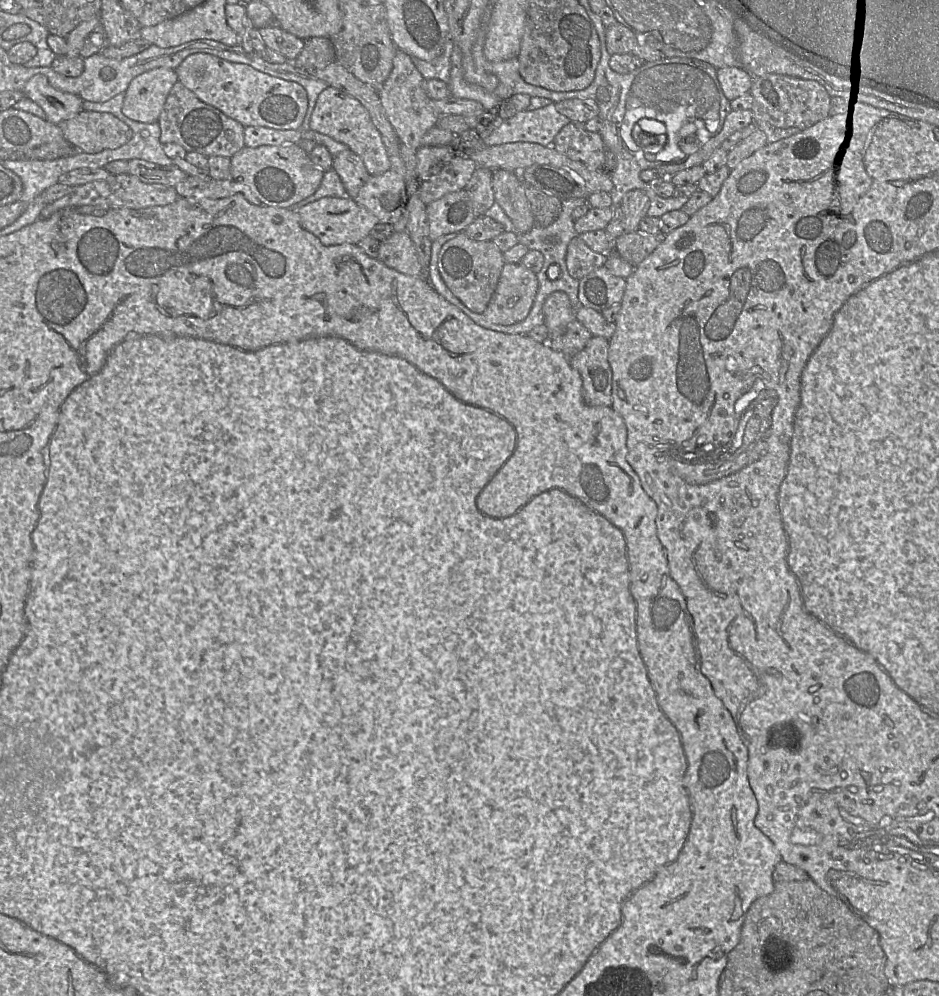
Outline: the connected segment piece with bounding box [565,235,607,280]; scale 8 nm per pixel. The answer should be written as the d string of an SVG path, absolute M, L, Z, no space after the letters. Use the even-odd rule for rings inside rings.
M576 235L568 244L565 262L570 276L580 280L603 267L606 259L607 253L594 252Z

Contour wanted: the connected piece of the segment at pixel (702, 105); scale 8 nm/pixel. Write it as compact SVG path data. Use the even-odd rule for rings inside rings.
M600 41L600 48L601 48L601 60L600 60L599 65L596 69L595 79L593 80L591 85L589 85L587 88L583 89L583 90L573 91L573 93L574 93L575 99L592 99L597 103L597 105L599 107L598 117L602 120L601 129L598 133L601 135L607 151L610 151L610 152L615 154L615 167L614 167L614 170L610 173L610 178L611 178L611 180L613 182L613 186L614 186L613 190L610 193L611 199L612 199L611 207L613 207L613 212L614 212L615 207L619 207L621 205L623 196L627 192L629 192L631 190L634 190L634 189L642 190L648 196L648 198L650 200L650 206L649 206L647 215L650 216L650 217L660 218L662 215L664 215L665 213L667 213L669 211L682 210L682 207L685 205L685 203L689 199L688 197L684 197L684 196L679 196L679 197L672 196L670 198L660 197L649 186L648 183L644 182L640 178L640 173L644 169L653 169L653 168L656 168L657 166L661 165L661 164L680 162L680 161L685 159L686 155L679 148L679 131L681 130L681 128L685 124L693 122L696 125L696 132L695 132L694 136L700 142L700 148L702 148L702 146L711 137L710 133L714 135L721 129L726 116L733 109L731 108L730 101L724 95L723 90L720 86L719 80L717 78L717 70L712 65L710 65L709 63L706 63L706 62L703 62L703 61L700 61L700 60L697 60L697 59L674 57L674 58L662 58L660 60L656 60L656 61L652 61L652 62L645 62L643 64L643 66L641 66L639 69L637 69L637 70L635 70L635 71L633 71L629 74L619 74L619 73L613 71L610 67L611 55L609 54L608 50L606 50L604 41ZM641 119L652 119L652 120L656 120L656 121L659 121L659 122L663 123L666 126L666 136L665 135L660 135L660 136L657 136L657 137L653 137L651 134L649 134L645 130L641 130L642 125L644 125L646 123L646 122L644 122L642 124L638 123L638 121L641 120ZM643 134L650 135L650 137L652 139L652 146L651 147L647 147L645 144L642 144L641 140L643 139L643 136L642 136ZM651 148L653 150L653 155L652 156L648 155L648 150L647 150L647 149L651 149Z

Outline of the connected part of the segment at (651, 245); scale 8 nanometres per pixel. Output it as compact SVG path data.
M640 231L625 232L613 242L614 252L636 267L650 255L665 239L665 234L643 234Z

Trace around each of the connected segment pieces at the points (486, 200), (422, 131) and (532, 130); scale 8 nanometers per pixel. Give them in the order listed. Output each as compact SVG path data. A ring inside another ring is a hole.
M478 167L465 187L476 217L484 216L485 212L496 202L492 173L490 169Z
M397 50L390 75L378 90L387 119L394 127L402 144L417 150L425 134L436 126L439 115L432 107L430 97L424 90L424 78L413 64L412 58Z
M555 103L531 110L527 109L499 121L492 134L483 139L485 147L506 143L529 142L552 146L556 135L570 120L560 114Z

